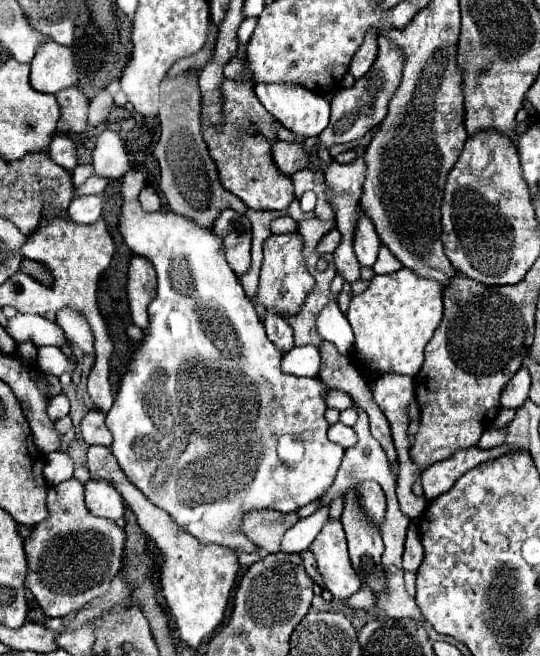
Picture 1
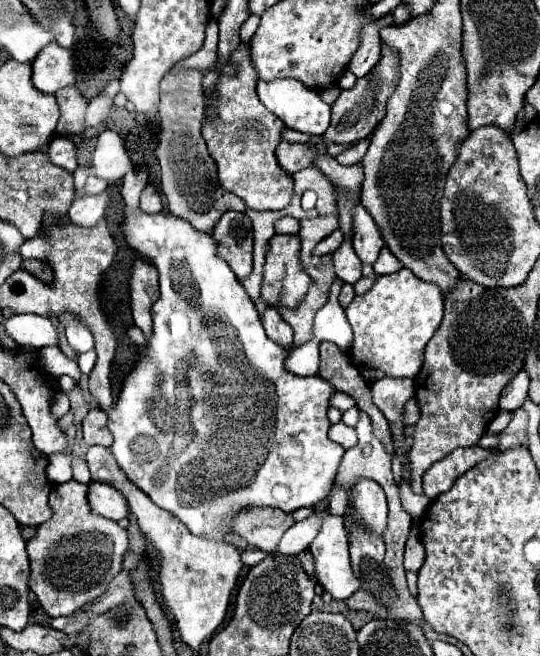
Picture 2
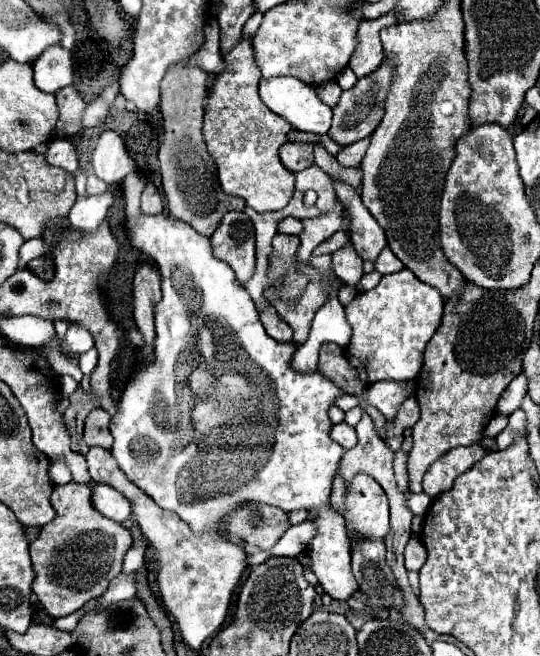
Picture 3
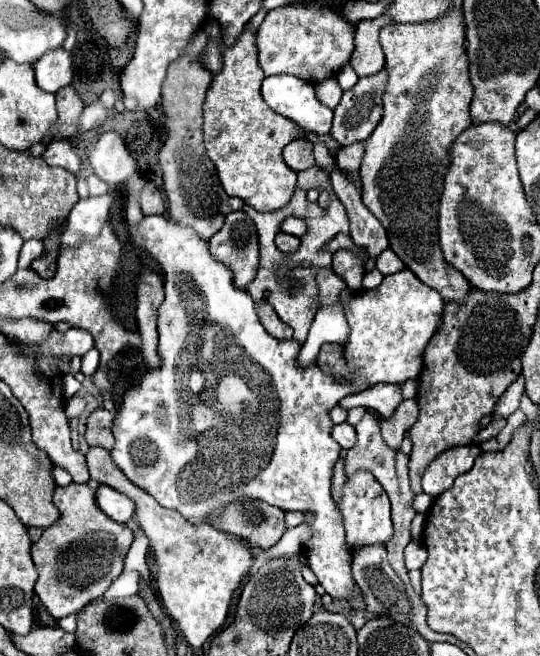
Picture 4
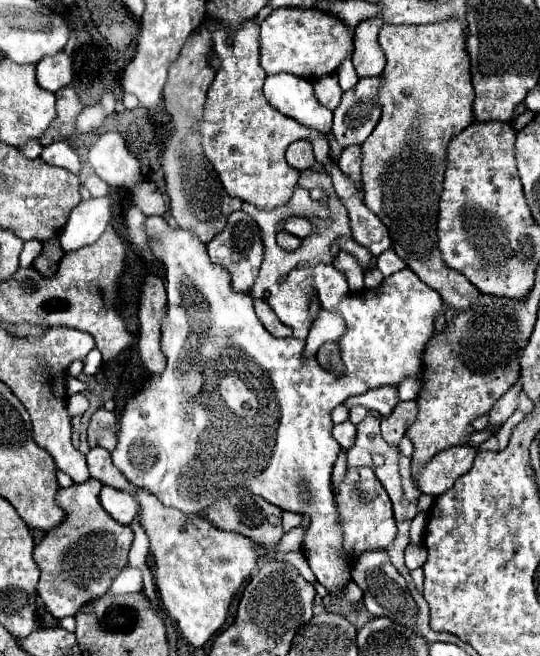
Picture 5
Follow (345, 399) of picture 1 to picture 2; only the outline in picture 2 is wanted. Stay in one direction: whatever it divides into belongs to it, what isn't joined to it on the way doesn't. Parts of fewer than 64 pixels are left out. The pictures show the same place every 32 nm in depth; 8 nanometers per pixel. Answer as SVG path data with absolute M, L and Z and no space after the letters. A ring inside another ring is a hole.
M340 392L336 398L332 398L332 406L336 406L336 408L342 410L342 412L346 412L346 410L350 410L352 406L356 406L356 400L354 400L352 396Z

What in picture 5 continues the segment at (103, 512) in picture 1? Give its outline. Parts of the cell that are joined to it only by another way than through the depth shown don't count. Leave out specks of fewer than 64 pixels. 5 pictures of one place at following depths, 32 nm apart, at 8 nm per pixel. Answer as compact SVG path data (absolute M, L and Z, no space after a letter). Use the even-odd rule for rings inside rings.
M104 486L100 492L100 502L104 510L120 524L132 524L138 518L140 506L138 506L138 500L130 492Z

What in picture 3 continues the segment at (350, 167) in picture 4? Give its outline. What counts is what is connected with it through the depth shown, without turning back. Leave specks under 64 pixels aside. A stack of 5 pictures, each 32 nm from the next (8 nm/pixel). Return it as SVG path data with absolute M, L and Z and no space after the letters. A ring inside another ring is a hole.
M360 140L352 146L346 146L342 148L338 154L336 154L336 160L340 166L344 168L358 168L362 158L364 158L364 152L366 152L366 146L368 146L368 140Z

